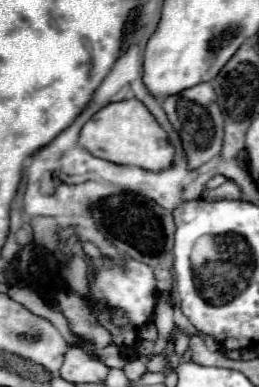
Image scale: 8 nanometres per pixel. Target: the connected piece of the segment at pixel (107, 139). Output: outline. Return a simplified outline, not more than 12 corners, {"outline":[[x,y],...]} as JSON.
{"outline":[[138,99],[108,103],[82,127],[94,157],[170,167],[166,131]]}

